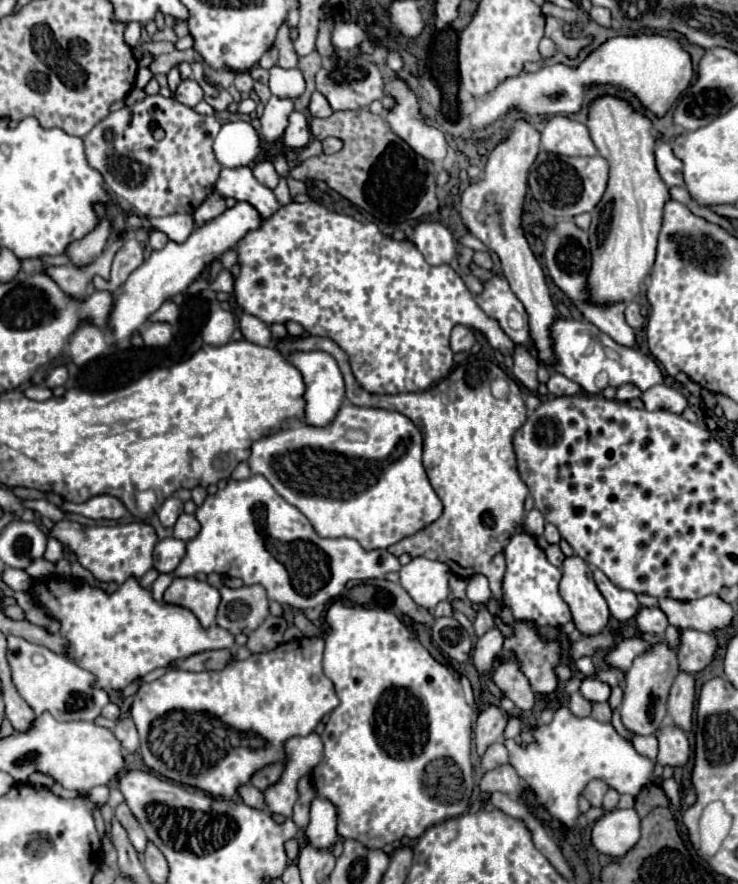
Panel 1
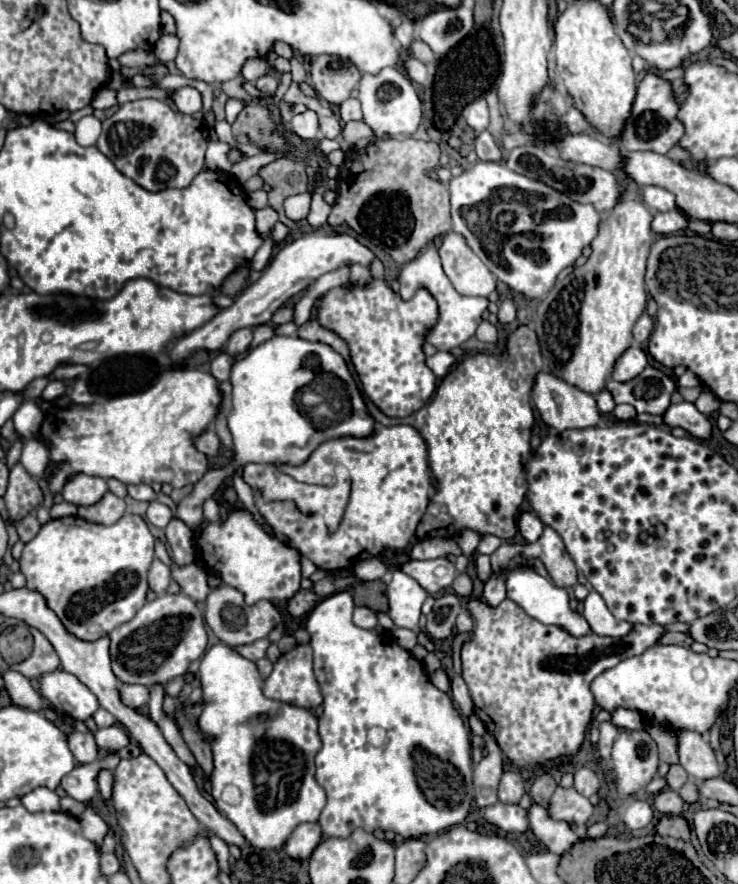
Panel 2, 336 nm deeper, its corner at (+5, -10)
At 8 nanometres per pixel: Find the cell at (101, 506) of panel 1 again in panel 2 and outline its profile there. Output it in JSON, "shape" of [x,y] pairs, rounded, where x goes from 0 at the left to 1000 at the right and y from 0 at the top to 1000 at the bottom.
{"shape":[[[106,535],[87,549],[84,562],[89,569],[98,569],[103,574],[122,574],[133,569],[144,555],[146,555],[146,549],[141,542]]]}

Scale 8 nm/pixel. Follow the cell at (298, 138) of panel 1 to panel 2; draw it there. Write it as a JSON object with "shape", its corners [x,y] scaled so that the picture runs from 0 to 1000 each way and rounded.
{"shape":[[[415,126],[415,128],[407,128],[407,130],[398,130],[396,132],[396,148],[407,155],[407,157],[415,157],[415,160],[425,160],[434,150],[431,150],[431,132],[425,126]]]}

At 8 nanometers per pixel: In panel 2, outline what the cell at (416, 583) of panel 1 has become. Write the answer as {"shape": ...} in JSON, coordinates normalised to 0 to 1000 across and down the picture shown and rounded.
{"shape":[[[531,646],[531,657],[526,660],[526,696],[539,709],[564,712],[569,702],[569,689],[580,671],[566,662],[564,655],[547,650],[545,646]]]}

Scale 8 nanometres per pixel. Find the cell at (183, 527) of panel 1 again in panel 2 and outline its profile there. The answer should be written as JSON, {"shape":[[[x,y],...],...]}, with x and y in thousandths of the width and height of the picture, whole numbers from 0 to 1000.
{"shape":[[[233,587],[225,596],[225,610],[233,621],[233,632],[241,639],[263,635],[263,603],[244,587]]]}

